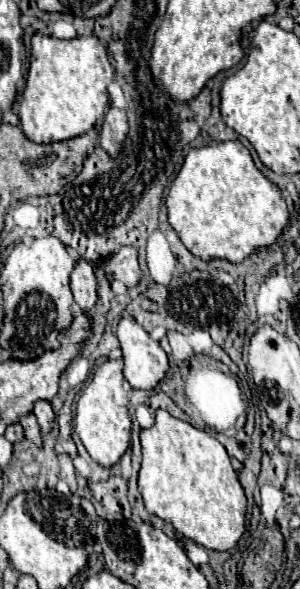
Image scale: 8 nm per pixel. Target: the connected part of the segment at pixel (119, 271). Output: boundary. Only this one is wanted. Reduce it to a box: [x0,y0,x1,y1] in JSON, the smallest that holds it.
[104,246,142,288]

